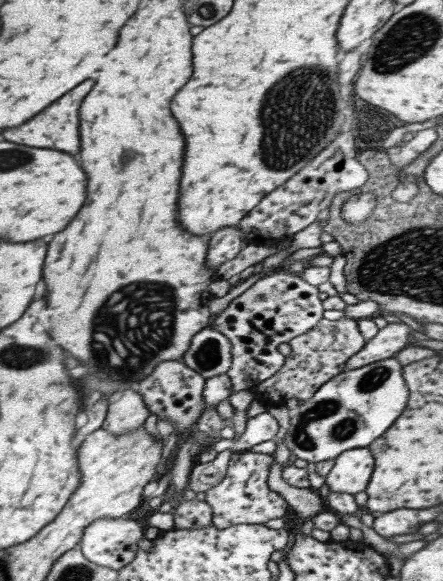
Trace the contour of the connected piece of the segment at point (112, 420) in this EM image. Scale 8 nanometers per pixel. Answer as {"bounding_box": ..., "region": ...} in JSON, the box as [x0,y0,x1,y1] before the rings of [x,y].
{"bounding_box":[100,389,149,436],"region":[[[127,389],[111,399],[100,428],[113,436],[129,434],[141,426],[147,416],[149,412],[143,404],[141,394]]]}

